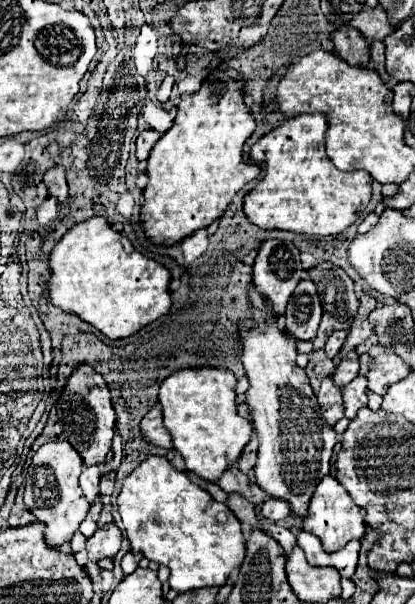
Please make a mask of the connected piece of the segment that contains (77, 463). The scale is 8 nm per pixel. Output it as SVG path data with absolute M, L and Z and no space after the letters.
M62 437L44 443L32 457L32 463L26 473L26 491L24 491L24 503L26 507L34 507L32 513L38 521L46 523L46 543L50 547L62 547L70 541L72 533L78 529L78 525L84 521L90 503L86 501L78 477L82 471L82 457L76 453L76 449Z

